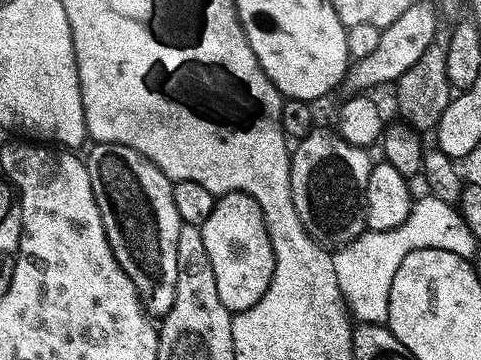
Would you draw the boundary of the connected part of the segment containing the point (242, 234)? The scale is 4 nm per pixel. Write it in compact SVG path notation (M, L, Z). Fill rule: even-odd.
M227 190L212 196L209 215L199 228L201 243L209 251L209 263L213 263L213 279L217 279L217 296L233 315L251 311L272 290L278 273L278 234L270 221L265 204L250 190Z

